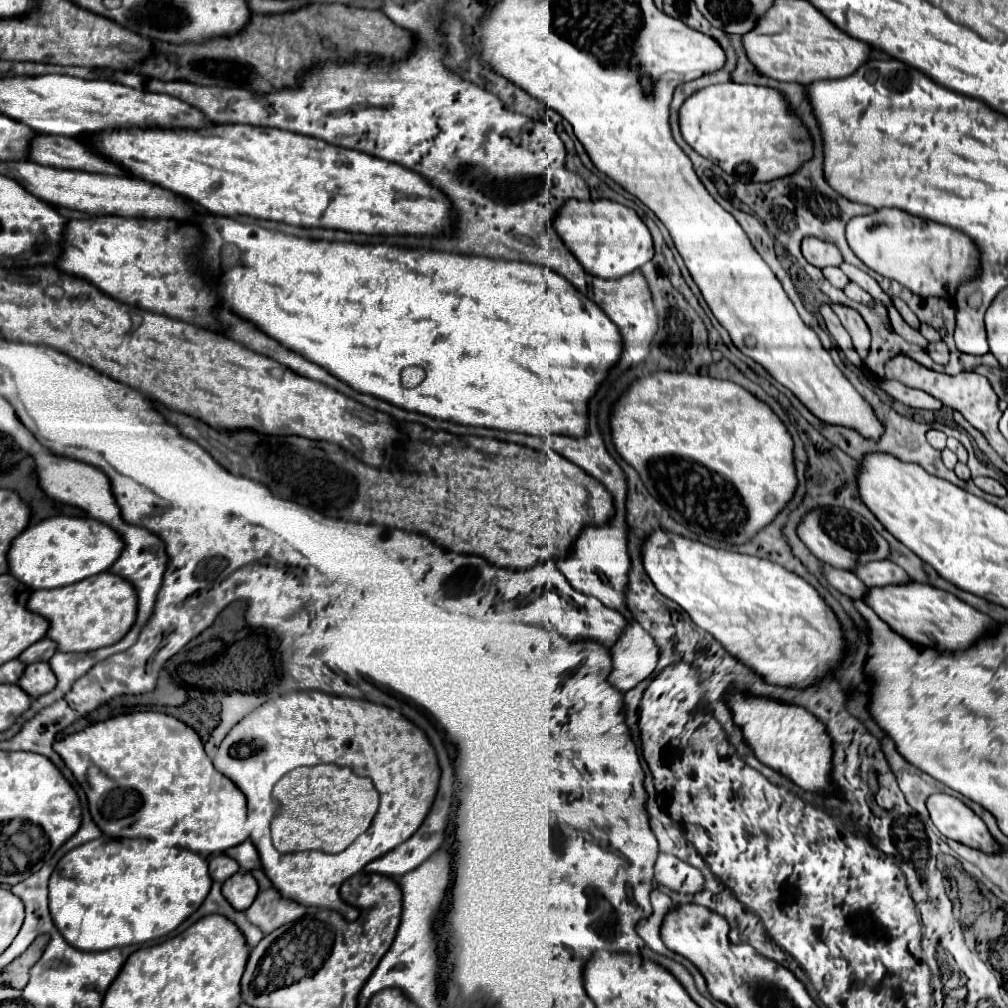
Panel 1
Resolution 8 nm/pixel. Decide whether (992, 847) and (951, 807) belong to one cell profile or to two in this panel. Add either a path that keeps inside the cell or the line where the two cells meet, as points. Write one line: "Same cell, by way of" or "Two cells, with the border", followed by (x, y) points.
Same cell, by way of (980, 840), (963, 813)

